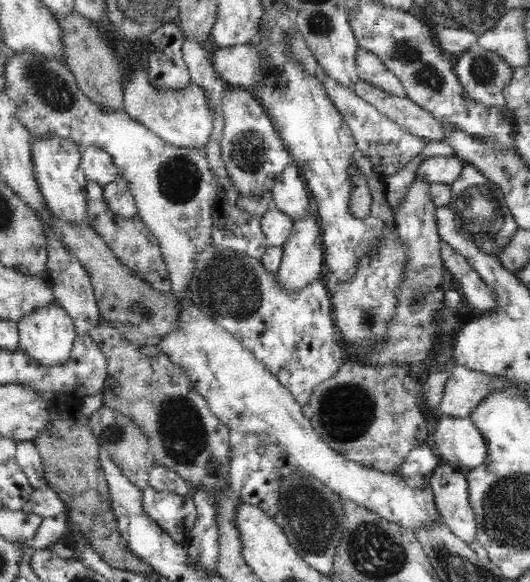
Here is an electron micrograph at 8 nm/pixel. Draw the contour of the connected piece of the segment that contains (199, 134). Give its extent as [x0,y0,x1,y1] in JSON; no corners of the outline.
[123,63,214,150]

